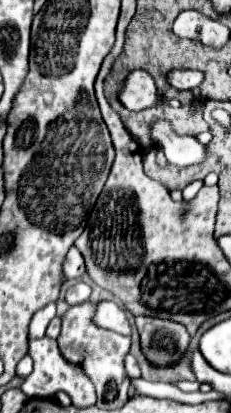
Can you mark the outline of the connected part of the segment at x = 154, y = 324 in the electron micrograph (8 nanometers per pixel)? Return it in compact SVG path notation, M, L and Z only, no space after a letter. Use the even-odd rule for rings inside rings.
M136 316L136 328L142 338L142 352L158 366L178 362L190 342L188 330L172 320Z

